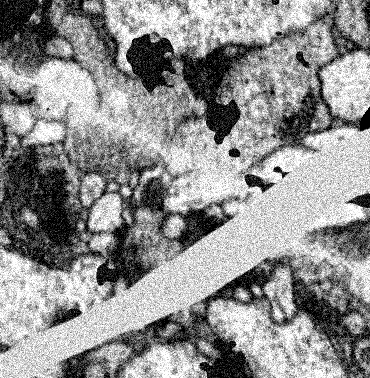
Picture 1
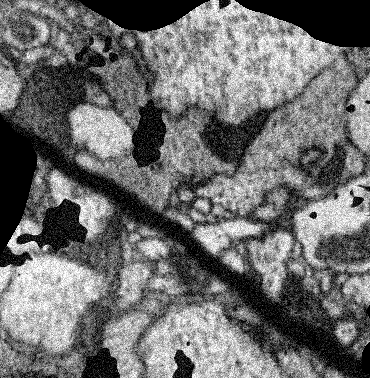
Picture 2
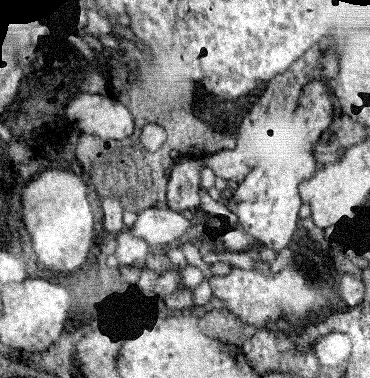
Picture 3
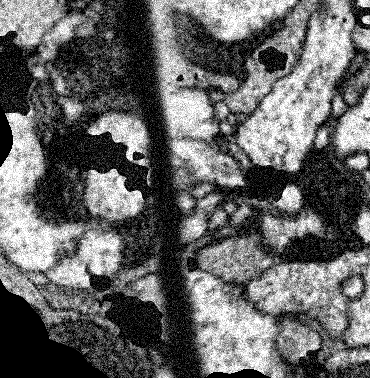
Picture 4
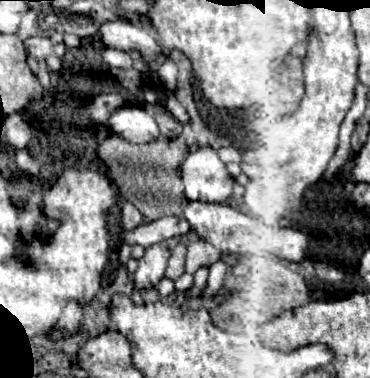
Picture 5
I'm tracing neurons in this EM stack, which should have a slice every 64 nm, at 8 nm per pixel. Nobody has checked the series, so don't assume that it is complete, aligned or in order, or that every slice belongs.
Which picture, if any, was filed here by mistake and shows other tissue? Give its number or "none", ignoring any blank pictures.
none

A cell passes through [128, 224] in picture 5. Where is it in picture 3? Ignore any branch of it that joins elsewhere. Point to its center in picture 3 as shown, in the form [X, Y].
[113, 209]

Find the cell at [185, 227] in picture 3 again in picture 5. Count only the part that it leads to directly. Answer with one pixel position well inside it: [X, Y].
[164, 230]

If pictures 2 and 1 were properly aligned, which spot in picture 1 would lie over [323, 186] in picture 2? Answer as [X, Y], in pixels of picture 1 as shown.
[292, 135]

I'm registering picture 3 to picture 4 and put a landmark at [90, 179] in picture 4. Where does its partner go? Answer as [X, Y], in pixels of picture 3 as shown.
[36, 233]

